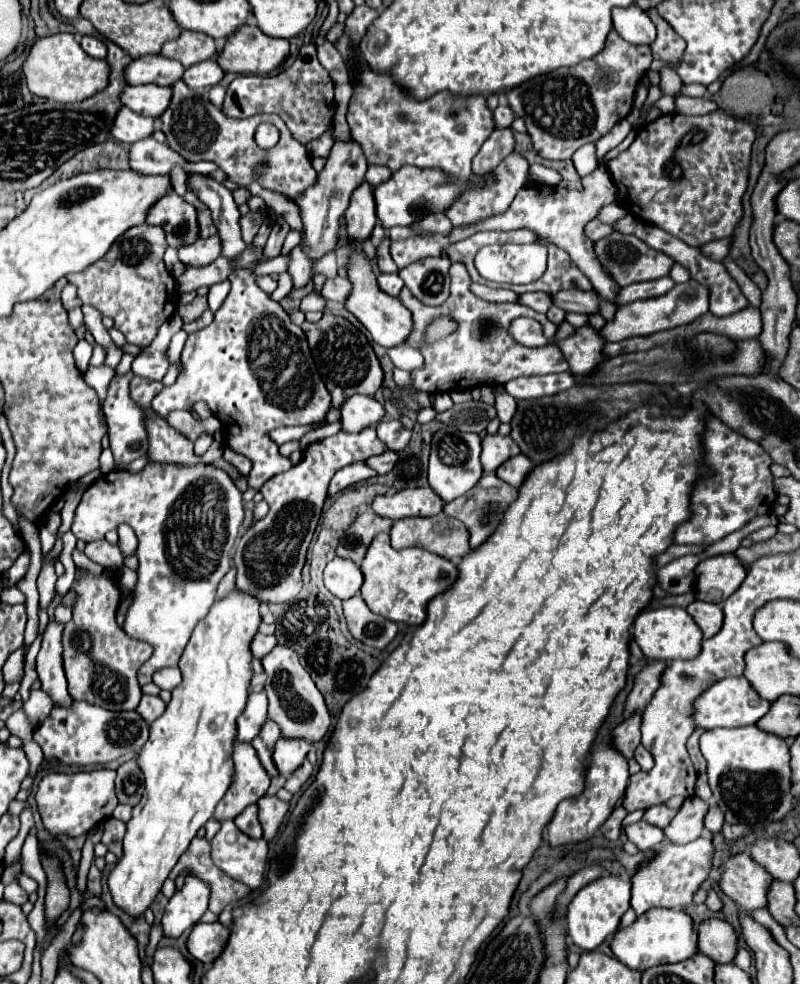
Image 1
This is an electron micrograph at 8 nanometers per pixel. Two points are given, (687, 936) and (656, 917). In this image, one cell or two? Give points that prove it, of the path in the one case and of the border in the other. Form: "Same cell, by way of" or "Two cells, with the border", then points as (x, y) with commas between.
Same cell, by way of (669, 929)

